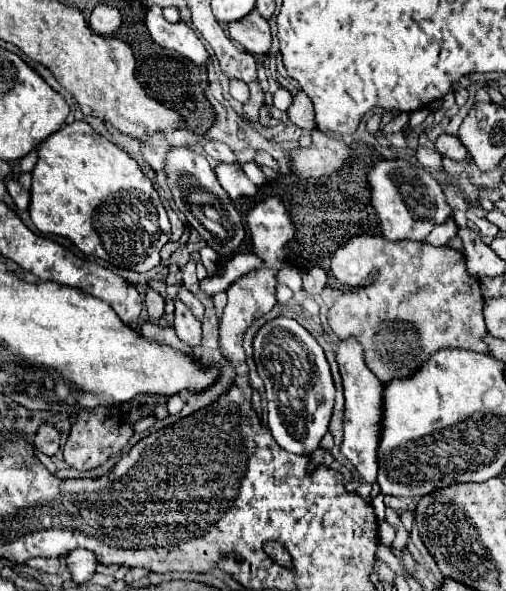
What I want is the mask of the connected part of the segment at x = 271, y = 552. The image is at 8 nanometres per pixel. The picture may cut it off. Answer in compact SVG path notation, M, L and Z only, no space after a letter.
M267 541L264 543L264 551L273 560L276 561L282 567L291 568L292 559L289 553L284 549L282 545L275 541Z

